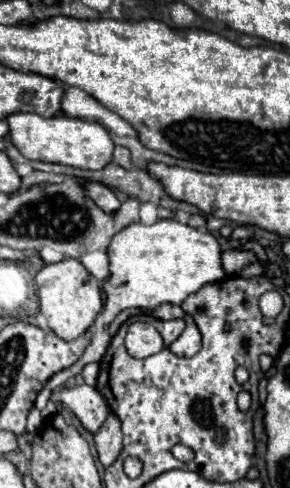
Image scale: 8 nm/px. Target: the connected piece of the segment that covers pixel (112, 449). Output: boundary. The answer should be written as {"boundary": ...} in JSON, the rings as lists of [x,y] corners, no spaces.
{"boundary":[[[110,413],[108,419],[104,421],[102,429],[94,435],[94,443],[98,449],[98,457],[104,467],[112,465],[116,457],[122,451],[122,429],[120,429],[120,419]]]}

